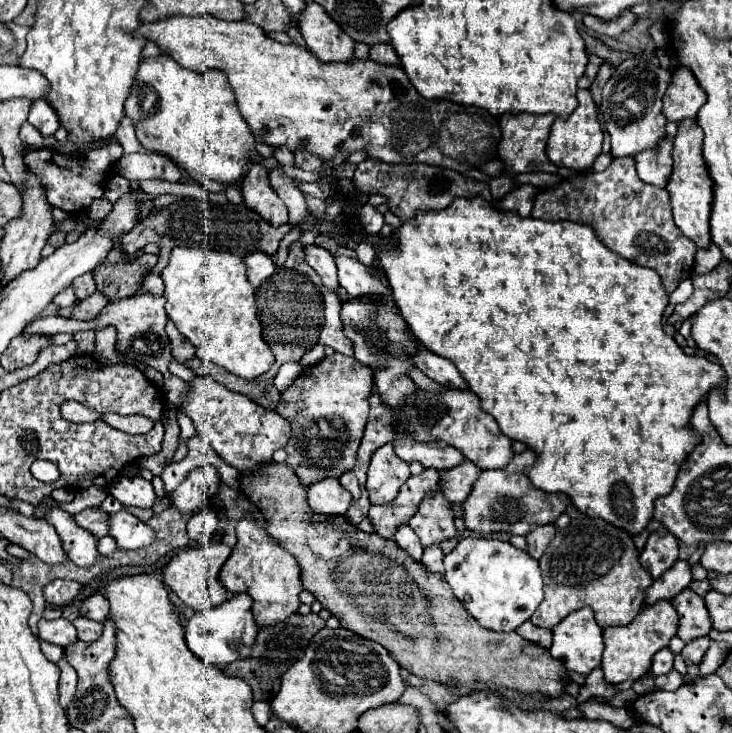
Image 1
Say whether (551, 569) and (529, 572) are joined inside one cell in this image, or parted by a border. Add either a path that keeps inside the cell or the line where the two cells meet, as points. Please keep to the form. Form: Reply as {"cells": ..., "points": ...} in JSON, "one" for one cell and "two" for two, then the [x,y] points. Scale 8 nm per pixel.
{"cells":"two","points":[[530,620],[534,611],[544,600],[544,582],[539,560]]}

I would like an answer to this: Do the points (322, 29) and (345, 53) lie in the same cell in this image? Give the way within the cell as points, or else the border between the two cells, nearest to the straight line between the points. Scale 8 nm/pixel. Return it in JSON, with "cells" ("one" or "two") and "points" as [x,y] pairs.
{"cells":"one","points":[[336,44]]}

